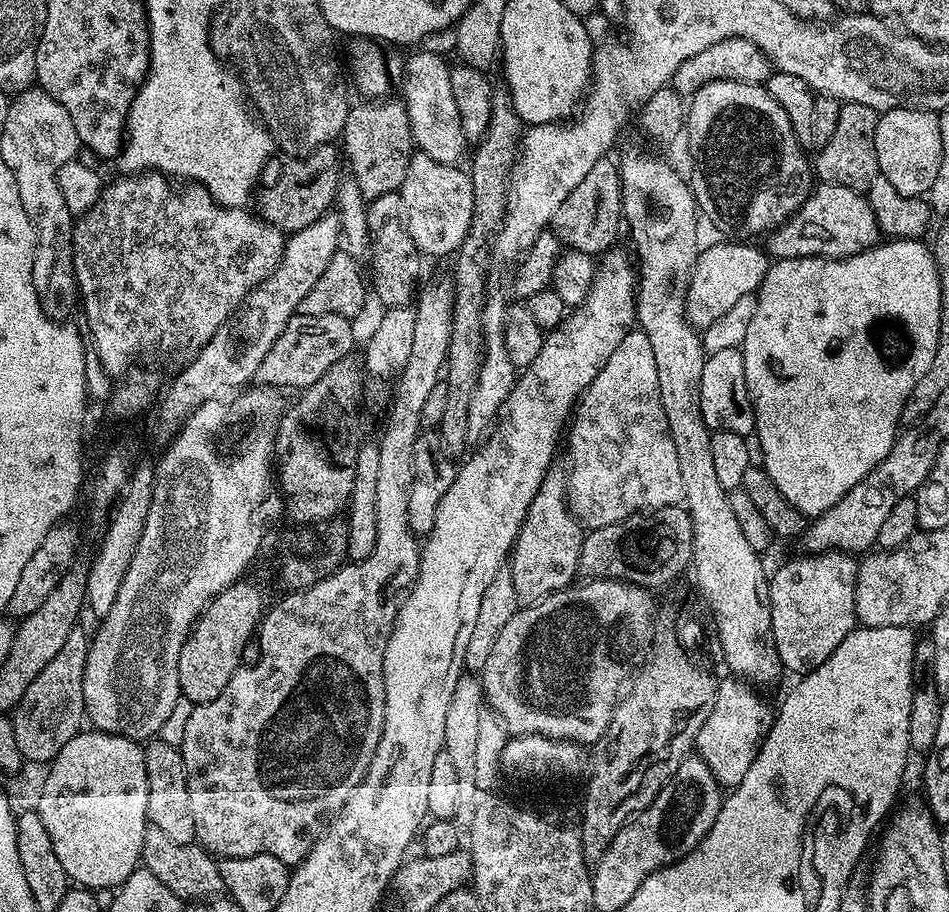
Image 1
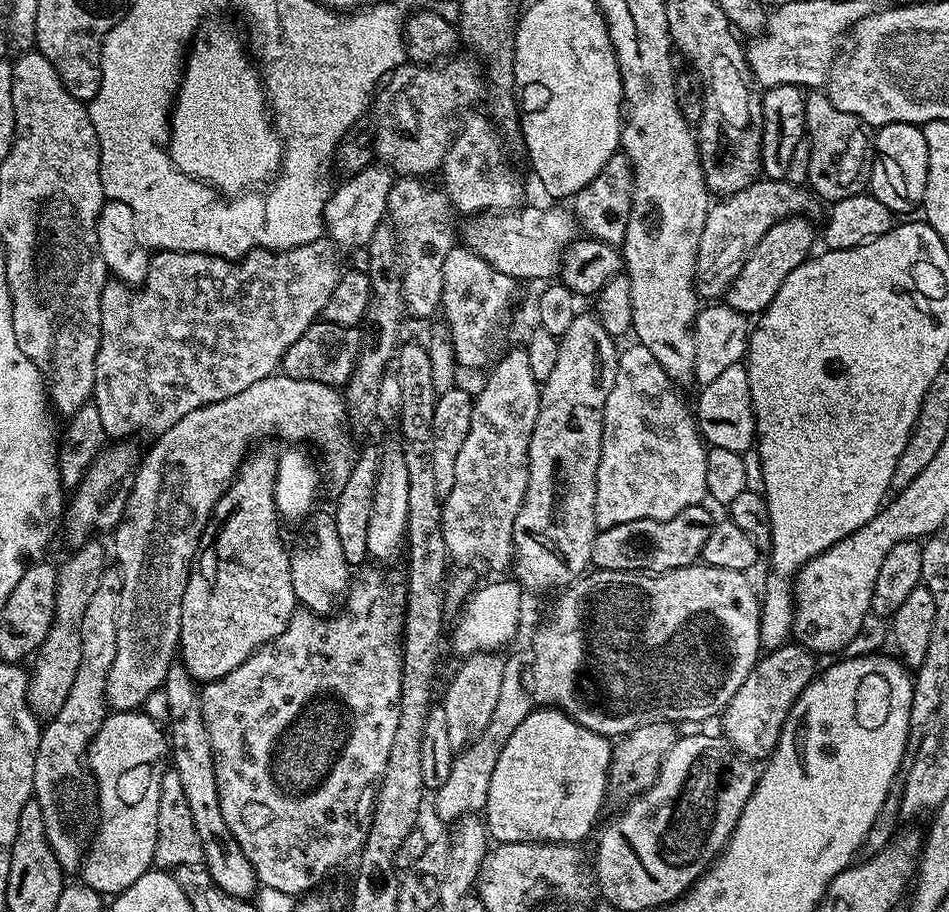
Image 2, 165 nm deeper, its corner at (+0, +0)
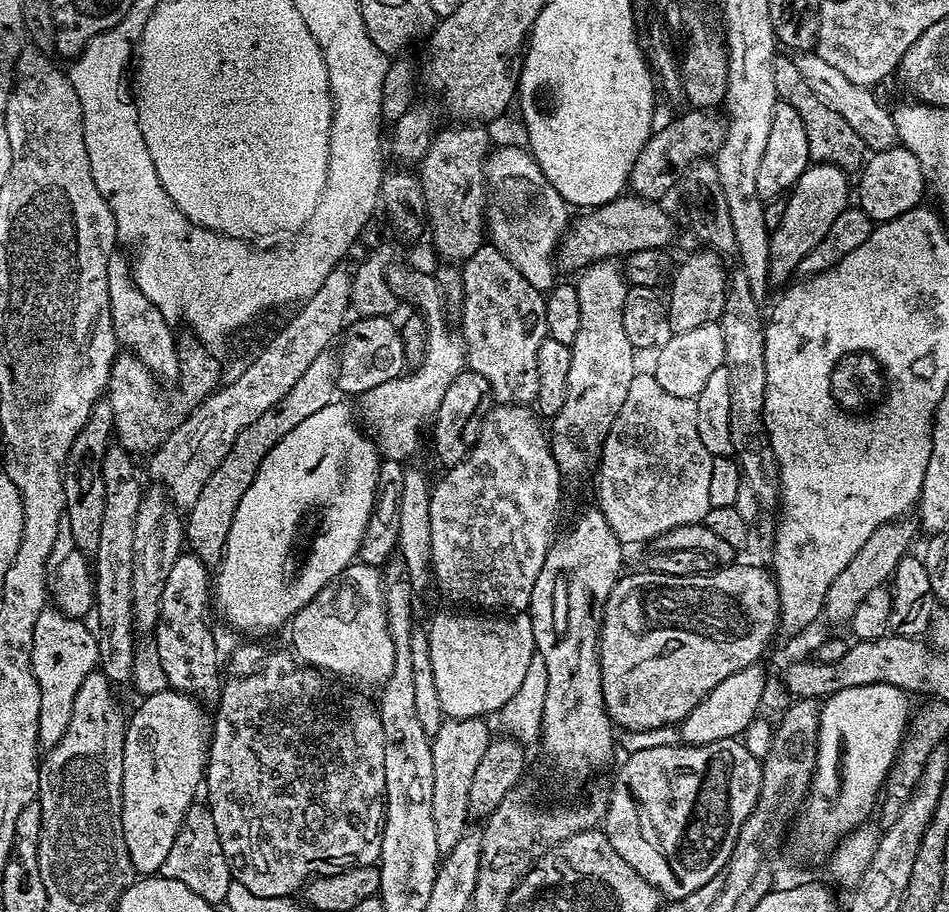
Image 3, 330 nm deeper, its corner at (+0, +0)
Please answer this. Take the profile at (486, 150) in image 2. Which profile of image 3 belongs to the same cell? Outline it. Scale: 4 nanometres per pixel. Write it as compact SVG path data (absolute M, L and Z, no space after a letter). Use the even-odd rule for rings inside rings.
M512 144L506 145L505 148L498 149L497 152L496 149L489 151L486 161L486 192L486 236L490 241L491 247L498 249L498 251L516 267L518 274L522 274L522 278L526 278L526 282L530 282L530 286L534 286L541 294L547 293L548 289L557 283L558 280L558 276L556 276L556 272L558 273L558 249L560 241L564 238L564 233L567 232L570 227L570 219L568 220L568 212L570 212L569 204L562 198L562 194L558 194L558 190L554 190L554 186L550 186L546 174L542 174L538 162L533 158L527 147L520 146L520 148L515 148Z

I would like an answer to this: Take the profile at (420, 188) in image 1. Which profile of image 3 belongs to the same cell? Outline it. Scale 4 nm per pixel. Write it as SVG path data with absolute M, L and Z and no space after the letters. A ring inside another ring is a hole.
M621 194L609 204L591 209L580 221L573 223L564 233L558 249L558 264L561 269L583 270L597 260L627 258L638 250L664 250L672 240L676 228L672 220L660 209L659 203L642 200L635 194Z

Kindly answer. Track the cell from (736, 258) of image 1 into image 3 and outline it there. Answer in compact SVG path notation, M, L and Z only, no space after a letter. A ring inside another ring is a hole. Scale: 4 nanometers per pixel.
M812 162L787 193L788 205L782 222L770 232L772 265L768 271L769 285L787 285L797 273L798 262L802 262L802 258L806 258L806 254L810 254L810 250L814 250L814 246L818 246L818 242L826 238L826 230L834 226L834 218L838 218L838 214L850 207L848 176L849 173L845 169L833 164Z

